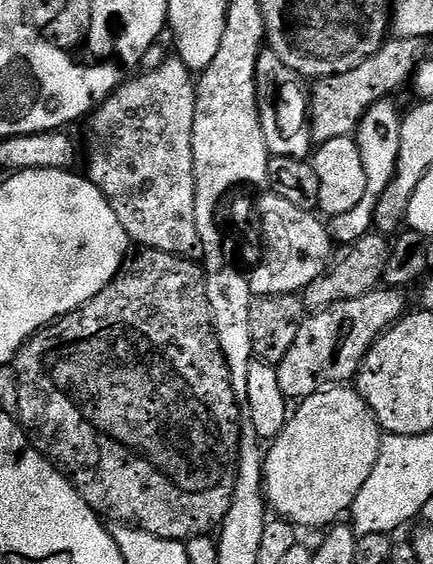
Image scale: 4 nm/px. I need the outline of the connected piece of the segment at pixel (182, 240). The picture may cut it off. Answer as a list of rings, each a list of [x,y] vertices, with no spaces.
[[[172,55],[158,67],[145,68],[117,87],[116,92],[94,110],[87,122],[86,176],[107,197],[129,242],[136,244],[137,241],[137,246],[145,249],[166,251],[189,259],[195,258],[202,249],[198,223],[194,219],[195,110],[196,81],[193,70],[186,68],[179,57]]]

